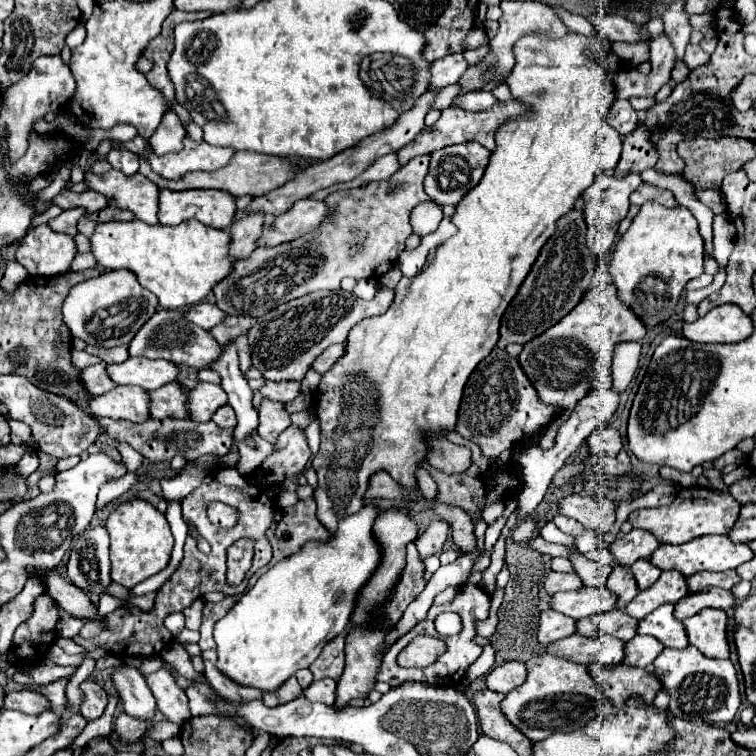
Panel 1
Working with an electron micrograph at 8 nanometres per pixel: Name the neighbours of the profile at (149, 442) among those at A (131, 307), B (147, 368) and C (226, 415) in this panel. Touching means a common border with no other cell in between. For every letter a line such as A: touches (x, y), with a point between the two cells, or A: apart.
A: apart
B: apart
C: touches (221, 427)

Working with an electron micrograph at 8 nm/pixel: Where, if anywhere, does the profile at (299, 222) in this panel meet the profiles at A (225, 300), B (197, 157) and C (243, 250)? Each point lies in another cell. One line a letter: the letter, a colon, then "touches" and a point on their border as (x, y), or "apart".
A: touches (302, 235)
B: apart
C: touches (259, 236)

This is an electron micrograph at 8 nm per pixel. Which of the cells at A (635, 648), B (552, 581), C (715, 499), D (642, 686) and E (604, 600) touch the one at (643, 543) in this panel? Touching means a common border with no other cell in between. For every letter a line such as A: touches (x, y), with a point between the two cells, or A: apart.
A: apart
B: apart
C: touches (650, 532)
D: apart
E: apart

